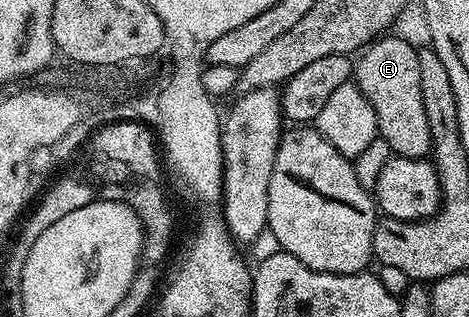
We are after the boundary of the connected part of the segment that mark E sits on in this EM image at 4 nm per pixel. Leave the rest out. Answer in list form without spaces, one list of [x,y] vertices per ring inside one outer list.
[[[391,37],[376,38],[354,59],[353,81],[365,92],[365,100],[373,104],[378,137],[386,140],[391,151],[400,158],[427,158],[431,152],[431,137],[429,120],[425,120],[425,104],[421,104],[419,50],[403,38]]]

